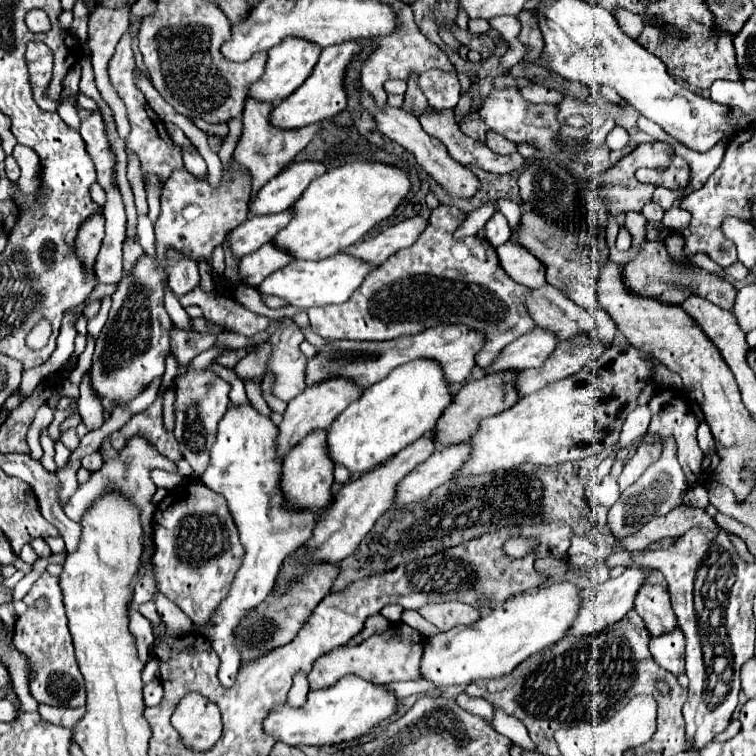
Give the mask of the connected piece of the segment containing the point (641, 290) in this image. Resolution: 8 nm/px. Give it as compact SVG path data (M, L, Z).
M627 213L627 229L629 233L633 233L633 243L631 247L637 249L637 253L621 265L621 277L627 285L627 289L631 289L631 293L639 295L639 297L649 297L649 299L657 299L661 303L667 305L683 305L683 301L689 295L699 295L709 299L711 303L715 303L721 309L729 309L731 301L735 297L735 289L731 283L723 281L721 277L715 277L707 271L701 269L691 269L691 267L679 267L673 261L669 261L667 253L665 253L665 245L663 241L649 241L645 235L645 217L641 213Z

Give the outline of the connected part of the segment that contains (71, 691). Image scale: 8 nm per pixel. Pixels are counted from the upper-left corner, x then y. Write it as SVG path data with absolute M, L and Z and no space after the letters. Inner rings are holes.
M43 573L41 579L31 587L31 591L23 597L29 605L27 613L23 613L13 627L13 643L25 653L29 659L29 691L37 703L53 705L53 707L81 707L85 705L85 685L79 673L71 633L67 629L67 617L63 607L63 595L59 587L59 577ZM45 599L47 609L37 611L35 601Z

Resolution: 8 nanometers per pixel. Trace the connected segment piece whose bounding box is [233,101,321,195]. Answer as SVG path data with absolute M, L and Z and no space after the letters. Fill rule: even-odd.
M247 101L245 103L245 111L243 111L243 133L241 139L237 143L237 149L233 153L235 161L241 163L243 167L249 169L251 179L253 179L253 191L251 195L255 195L255 189L259 189L259 185L267 183L271 177L275 177L281 169L285 169L291 159L303 151L307 147L307 143L321 131L321 125L309 125L307 129L293 129L293 131L279 131L269 123L269 113L271 113L271 105L257 105L255 101Z

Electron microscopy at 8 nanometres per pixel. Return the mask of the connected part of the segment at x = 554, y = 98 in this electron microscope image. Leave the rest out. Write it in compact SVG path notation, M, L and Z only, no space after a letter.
M525 85L521 87L521 95L531 103L555 103L555 105L559 105L565 97L557 89L543 87L543 85Z

